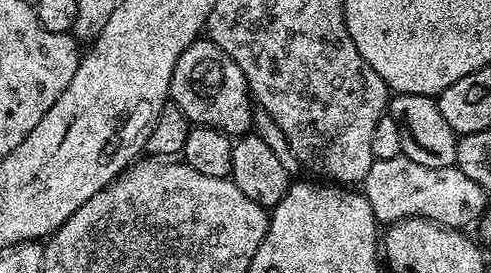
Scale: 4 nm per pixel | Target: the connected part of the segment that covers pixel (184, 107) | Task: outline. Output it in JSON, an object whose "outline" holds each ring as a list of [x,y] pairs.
{"outline":[[[209,40],[192,43],[176,60],[169,101],[177,104],[192,124],[211,126],[231,136],[251,133],[254,124],[256,110],[252,105],[250,89],[246,87],[244,72],[240,72],[234,61]]]}

